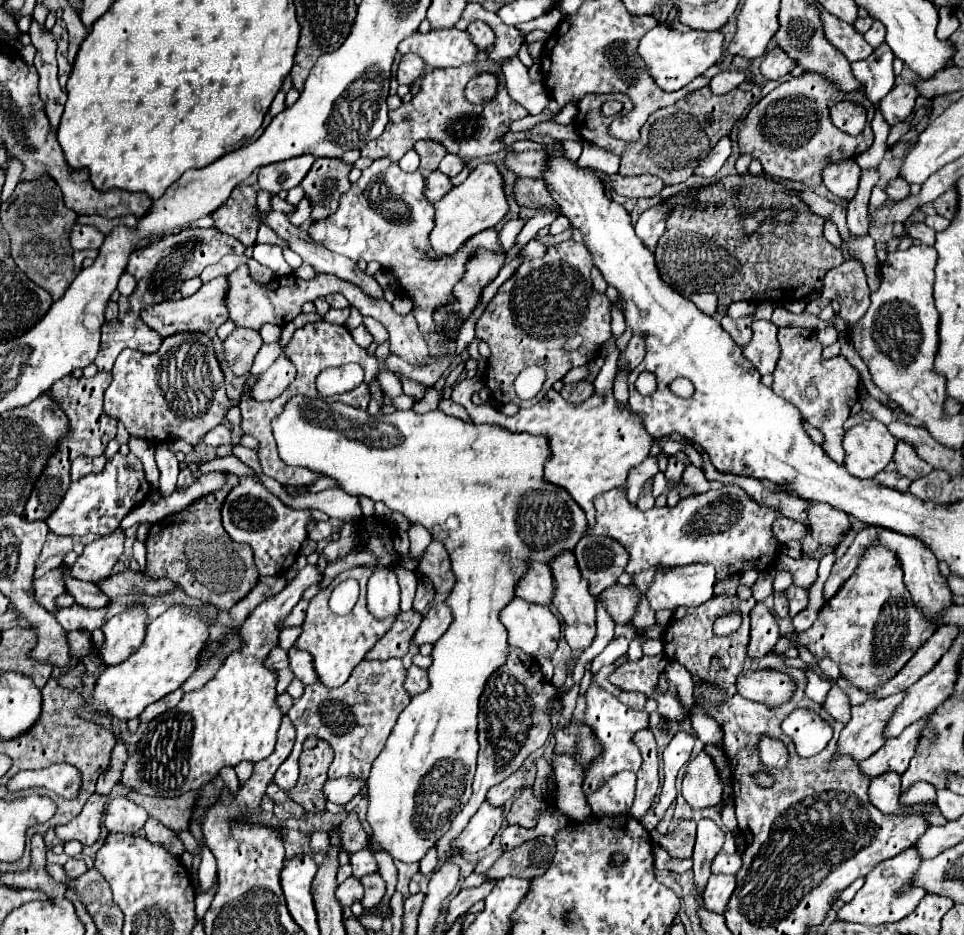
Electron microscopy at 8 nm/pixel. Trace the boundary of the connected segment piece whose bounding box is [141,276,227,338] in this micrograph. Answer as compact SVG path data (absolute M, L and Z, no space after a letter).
M219 276L207 284L203 284L193 296L189 298L171 298L161 304L151 304L149 308L141 310L141 320L149 324L161 338L169 338L181 332L209 332L211 328L219 328L227 320L225 308L225 294L227 294L227 278Z

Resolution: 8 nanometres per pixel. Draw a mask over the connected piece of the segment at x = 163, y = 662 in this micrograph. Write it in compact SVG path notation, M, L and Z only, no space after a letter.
M171 606L165 614L147 626L147 634L137 652L133 652L125 662L105 668L93 688L93 700L89 708L99 716L113 716L117 720L137 718L151 702L177 690L197 668L197 656L205 646L207 628L215 622L217 610L203 608L183 608Z

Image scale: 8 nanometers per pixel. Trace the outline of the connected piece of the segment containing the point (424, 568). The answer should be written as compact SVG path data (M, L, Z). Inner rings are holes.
M433 540L427 546L427 550L419 562L417 574L431 578L437 592L449 592L453 588L455 576L453 576L451 564L449 564L449 554L445 552L445 546L441 542Z

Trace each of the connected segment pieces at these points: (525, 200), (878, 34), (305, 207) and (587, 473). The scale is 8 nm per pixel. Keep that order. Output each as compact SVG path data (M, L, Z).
M517 178L515 186L513 186L513 194L521 208L523 206L531 206L531 208L553 206L553 208L557 208L541 178Z
M875 20L875 24L871 26L871 30L869 30L869 32L865 32L865 34L863 34L863 38L865 38L865 42L867 42L869 46L879 48L879 44L883 44L883 40L885 40L885 28L881 26L881 22L877 22L877 20Z
M303 198L299 204L297 204L297 210L289 216L289 220L295 224L295 226L301 226L305 220L309 220L309 214L311 214L311 204L307 198Z
M616 342L603 351L605 360L597 378L595 378L595 394L583 402L581 406L569 404L561 398L559 392L549 390L545 398L537 402L537 406L531 406L527 410L519 410L515 416L505 416L501 411L489 405L475 405L471 402L471 394L479 391L483 386L483 372L478 371L474 378L463 378L453 388L451 400L461 404L475 424L495 424L501 428L507 428L509 432L527 432L545 436L549 440L551 448L551 460L545 464L545 482L557 484L559 488L565 488L573 500L581 506L581 510L587 514L589 524L593 526L595 520L595 508L593 498L597 494L609 492L611 488L627 488L627 474L633 466L641 464L649 456L649 446L655 442L643 428L639 416L635 416L629 408L619 410L613 398L612 372L617 372L617 360L620 352Z

